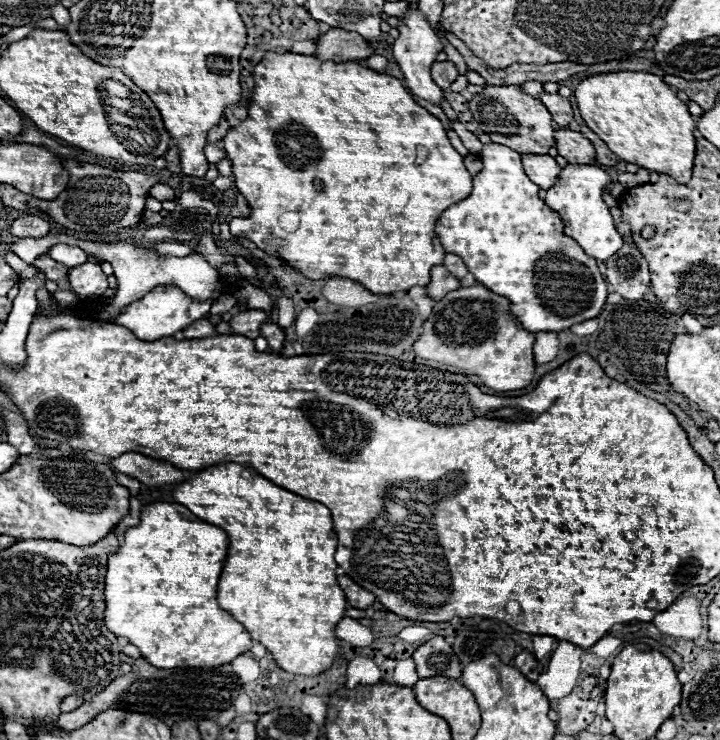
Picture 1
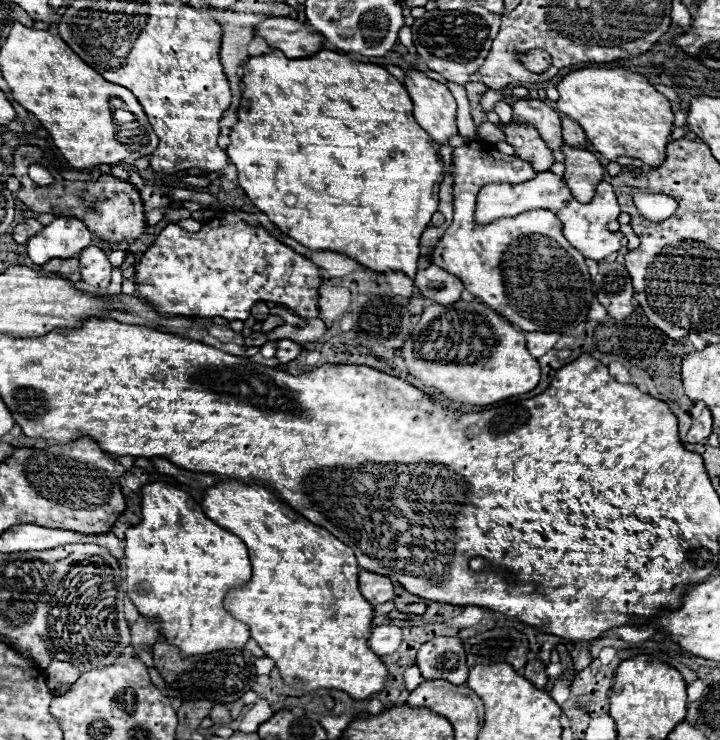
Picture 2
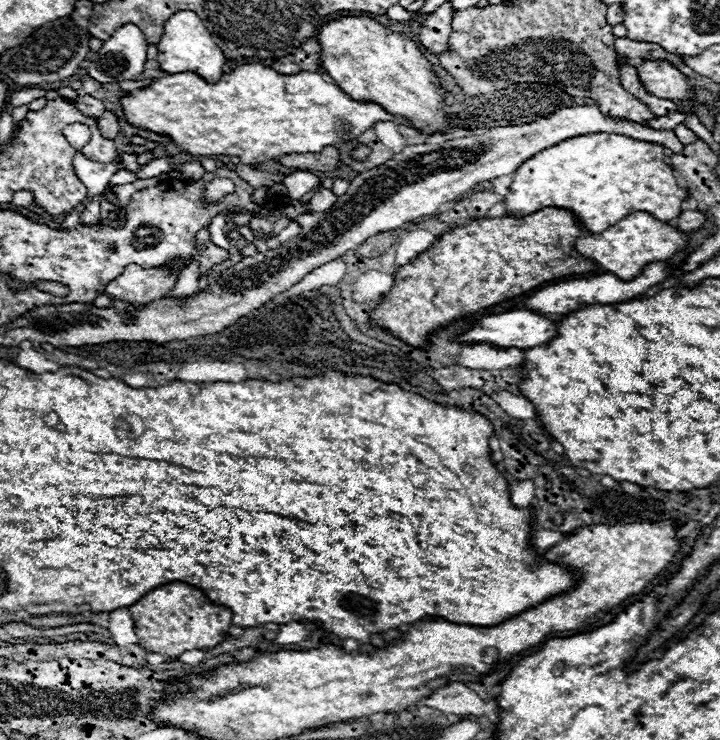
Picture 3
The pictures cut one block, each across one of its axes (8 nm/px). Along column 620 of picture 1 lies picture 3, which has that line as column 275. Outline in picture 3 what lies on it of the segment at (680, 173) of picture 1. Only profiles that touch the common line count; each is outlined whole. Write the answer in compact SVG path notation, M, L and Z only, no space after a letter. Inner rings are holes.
M244 64L244 66L238 66L236 70L232 70L230 74L224 74L216 84L208 84L204 82L204 78L192 74L192 72L182 72L182 74L166 74L164 78L158 78L154 80L154 84L148 88L148 90L140 90L140 92L128 92L126 98L122 100L122 110L124 110L124 116L126 120L134 126L134 128L144 128L144 130L150 130L150 132L156 132L156 134L164 134L164 136L170 136L182 150L194 154L194 156L216 156L216 154L224 154L224 156L236 156L242 160L242 164L258 164L258 162L266 162L266 160L278 160L280 156L286 156L286 154L304 154L304 152L322 152L324 146L336 146L336 144L342 144L342 142L348 142L348 140L356 140L362 132L366 132L368 128L372 128L376 122L394 122L394 120L400 120L400 118L394 118L392 114L388 114L380 104L376 102L364 102L364 100L352 100L348 94L344 94L336 84L332 82L326 82L322 78L322 74L318 72L298 72L298 74L278 74L276 70L272 68L266 68L262 64Z

